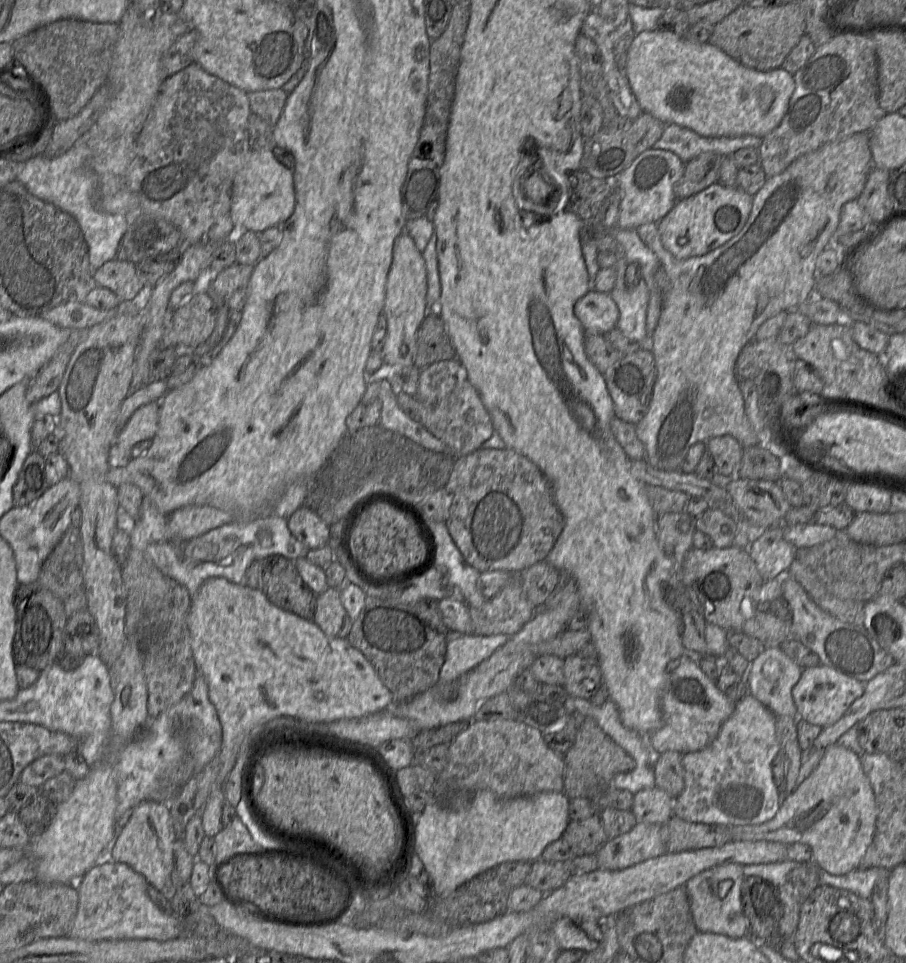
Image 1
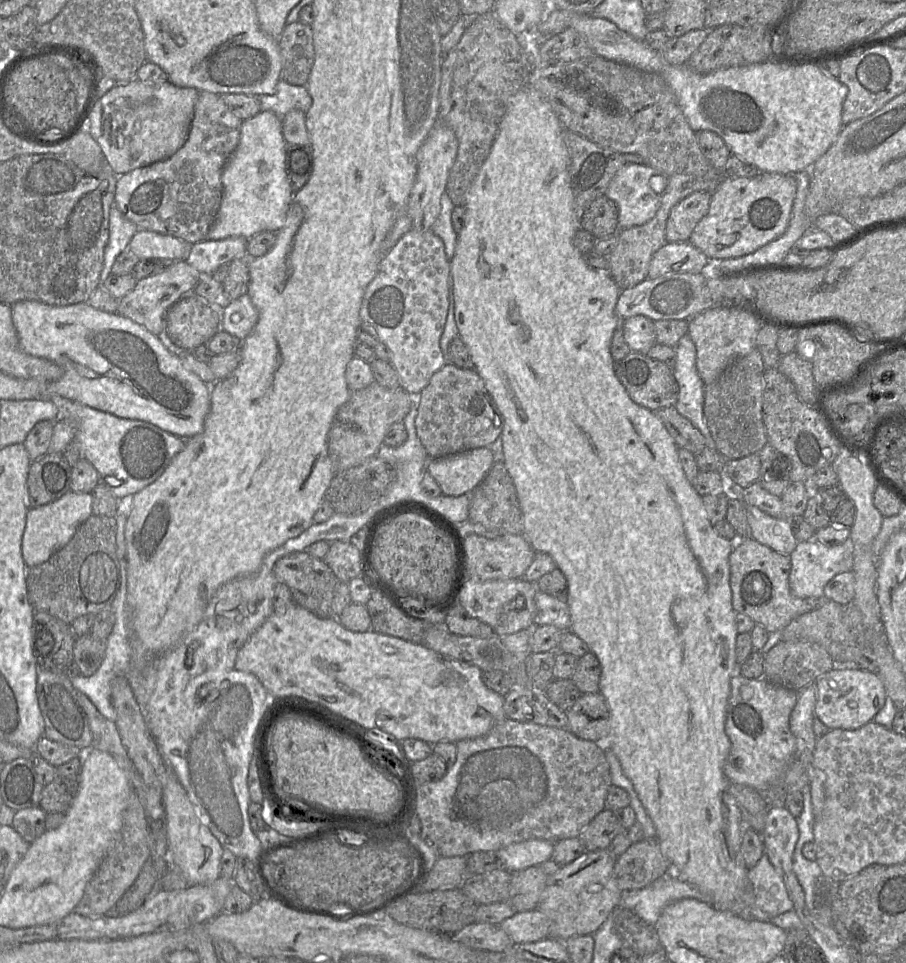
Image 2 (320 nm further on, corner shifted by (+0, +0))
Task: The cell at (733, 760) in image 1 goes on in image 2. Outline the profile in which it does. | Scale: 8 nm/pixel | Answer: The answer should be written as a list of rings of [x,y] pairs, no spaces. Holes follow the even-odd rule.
[[[777,806],[767,811],[761,834],[764,853],[782,876],[794,910],[800,916],[805,909],[803,889],[793,871],[793,854],[799,837],[796,818],[786,808]]]

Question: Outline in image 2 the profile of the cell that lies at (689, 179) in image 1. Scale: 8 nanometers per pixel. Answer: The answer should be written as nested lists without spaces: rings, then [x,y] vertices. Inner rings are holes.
[[[696,191],[674,205],[666,222],[666,241],[688,241],[697,223],[708,212],[710,201],[711,193]]]

